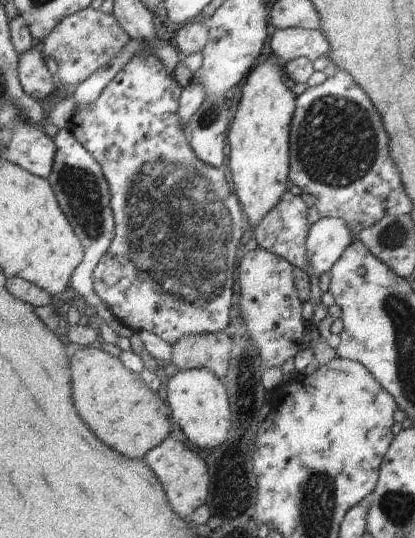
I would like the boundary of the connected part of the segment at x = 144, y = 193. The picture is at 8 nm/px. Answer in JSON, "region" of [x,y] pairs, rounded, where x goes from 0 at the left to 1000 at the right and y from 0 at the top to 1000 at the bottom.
{"region":[[[328,100],[294,132],[255,160],[227,195],[178,204],[164,227],[169,243],[188,257],[188,262],[222,284],[248,310],[251,325],[263,336],[267,351],[267,383],[277,400],[277,435],[260,470],[246,478],[231,494],[227,509],[227,533],[231,545],[267,571],[275,586],[323,615],[361,615],[381,623],[410,641],[424,638],[448,621],[484,621],[545,615],[554,608],[554,578],[564,574],[564,533],[559,526],[573,526],[573,491],[593,459],[583,459],[583,437],[593,437],[595,411],[581,375],[564,362],[561,340],[545,333],[545,318],[535,312],[506,310],[482,299],[455,271],[453,243],[441,234],[431,216],[436,177],[443,164],[434,152],[407,134],[395,115],[376,100]]]}

